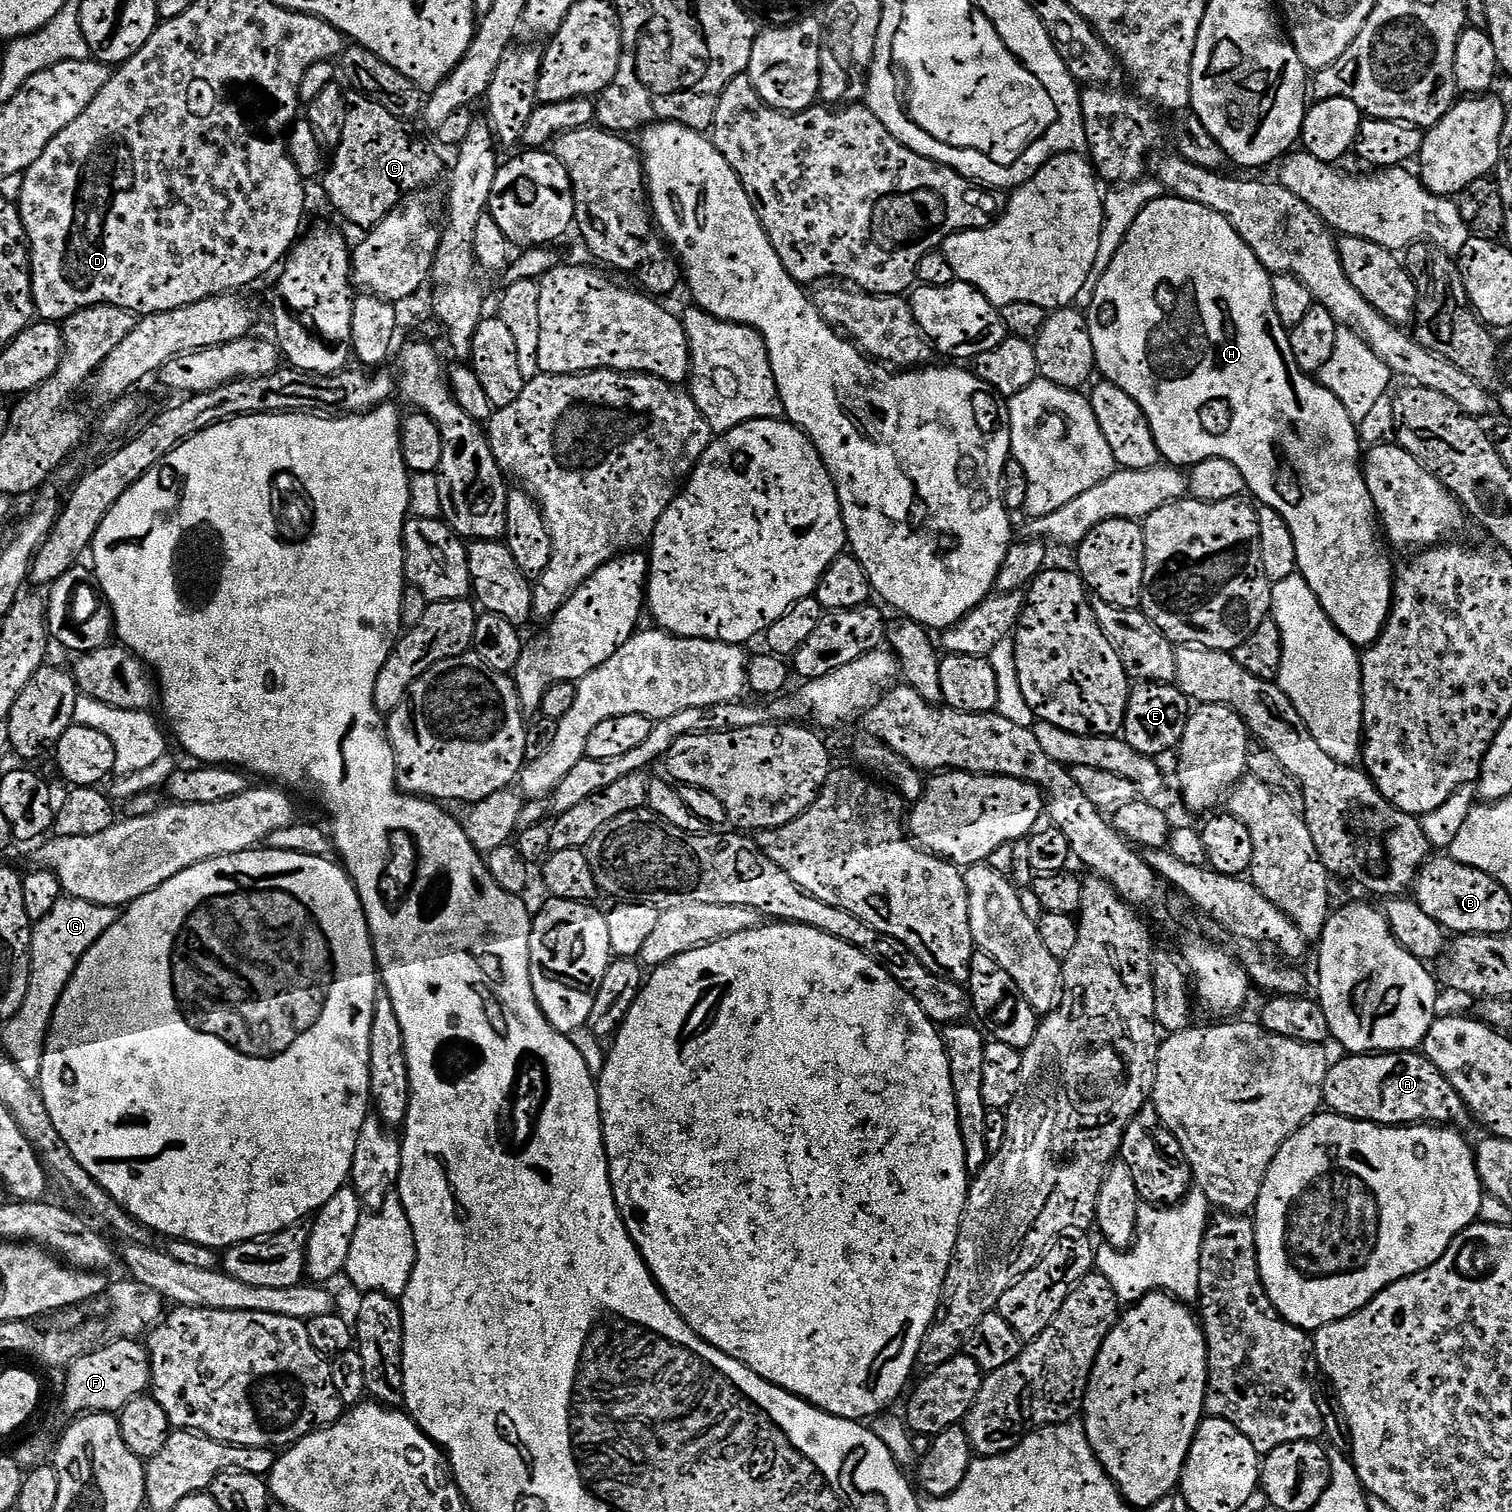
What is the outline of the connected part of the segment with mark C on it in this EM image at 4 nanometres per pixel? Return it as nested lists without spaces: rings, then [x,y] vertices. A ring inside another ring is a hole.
[[[356,94],[351,97],[350,107],[344,119],[344,129],[338,143],[335,145],[336,157],[332,165],[323,173],[324,192],[328,200],[353,224],[356,228],[371,230],[378,222],[382,222],[389,214],[400,207],[405,198],[411,197],[419,188],[432,184],[440,175],[446,172],[446,160],[439,156],[426,141],[423,135],[415,136],[408,129],[405,121],[399,120],[386,106],[378,106],[378,102],[367,100],[366,97]]]

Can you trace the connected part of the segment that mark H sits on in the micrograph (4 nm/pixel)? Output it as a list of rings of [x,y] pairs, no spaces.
[[[1166,194],[1160,200],[1150,202],[1150,206],[1142,209],[1138,218],[1132,221],[1118,254],[1114,254],[1114,262],[1110,262],[1110,270],[1102,274],[1102,282],[1095,284],[1091,292],[1092,305],[1086,308],[1086,319],[1090,342],[1094,342],[1099,375],[1124,390],[1145,412],[1161,457],[1172,466],[1193,466],[1206,459],[1225,459],[1226,462],[1233,463],[1241,471],[1247,491],[1251,494],[1253,492],[1261,500],[1259,503],[1263,507],[1278,510],[1286,526],[1290,526],[1290,534],[1294,534],[1294,550],[1298,550],[1296,567],[1299,575],[1304,576],[1310,590],[1314,590],[1330,622],[1334,622],[1334,626],[1350,643],[1357,646],[1373,644],[1382,634],[1388,615],[1392,612],[1394,564],[1392,568],[1387,554],[1384,553],[1385,545],[1378,535],[1378,520],[1374,515],[1370,490],[1366,490],[1362,443],[1357,424],[1350,418],[1346,406],[1342,406],[1342,402],[1334,398],[1334,394],[1330,394],[1330,390],[1326,390],[1319,379],[1303,372],[1298,362],[1294,362],[1294,350],[1290,350],[1288,337],[1289,329],[1282,326],[1282,318],[1278,318],[1278,310],[1274,310],[1272,276],[1262,266],[1262,262],[1258,262],[1254,250],[1250,250],[1250,246],[1242,242],[1234,226],[1230,226],[1230,222],[1222,218],[1222,214],[1206,206],[1198,206],[1198,202],[1179,200],[1177,196]]]

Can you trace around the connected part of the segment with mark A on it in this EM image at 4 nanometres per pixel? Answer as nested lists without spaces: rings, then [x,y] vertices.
[[[1419,1051],[1348,1054],[1329,1067],[1324,1104],[1352,1120],[1382,1125],[1461,1126],[1470,1120],[1468,1106],[1427,1056]]]

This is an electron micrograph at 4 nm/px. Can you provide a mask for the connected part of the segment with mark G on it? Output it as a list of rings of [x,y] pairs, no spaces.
[[[65,895],[64,899],[58,902],[58,906],[54,906],[54,910],[50,910],[50,914],[46,914],[46,918],[35,921],[32,930],[30,982],[26,990],[26,998],[22,1002],[18,1014],[14,1018],[10,1018],[3,1025],[3,1055],[7,1059],[12,1060],[14,1066],[18,1066],[18,1070],[22,1070],[22,1074],[26,1074],[26,1078],[39,1081],[40,1071],[42,1070],[42,1054],[48,1041],[48,1031],[52,1025],[54,1010],[58,1006],[58,1002],[62,998],[62,994],[66,990],[66,986],[70,982],[74,970],[82,962],[82,958],[90,950],[90,946],[94,946],[94,942],[98,942],[98,938],[102,938],[102,934],[106,934],[106,930],[110,930],[110,926],[114,926],[114,922],[119,920],[120,914],[120,908],[102,906],[101,904],[86,902],[85,900]]]

